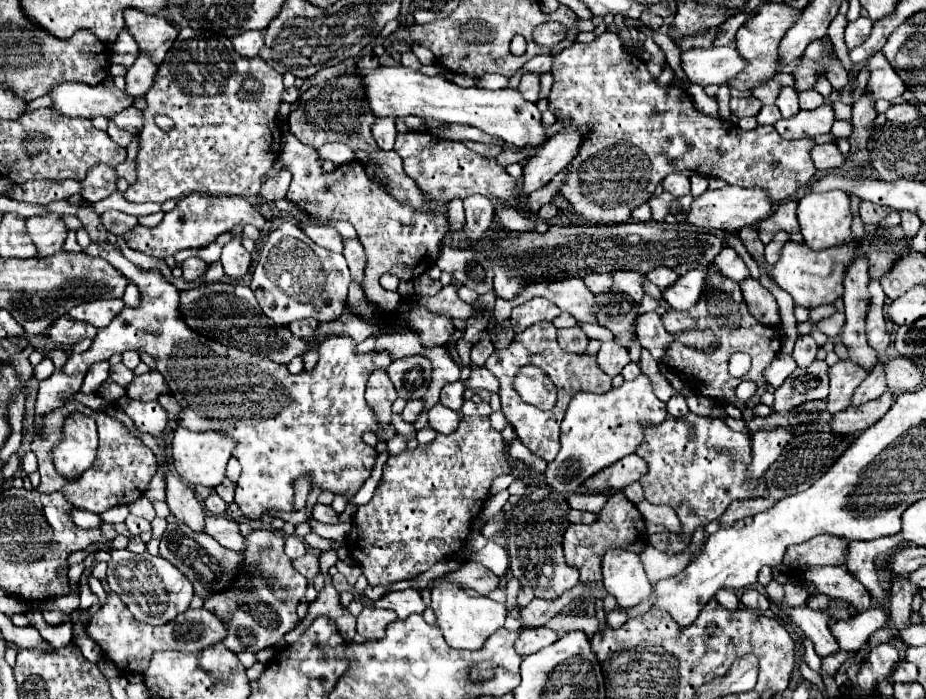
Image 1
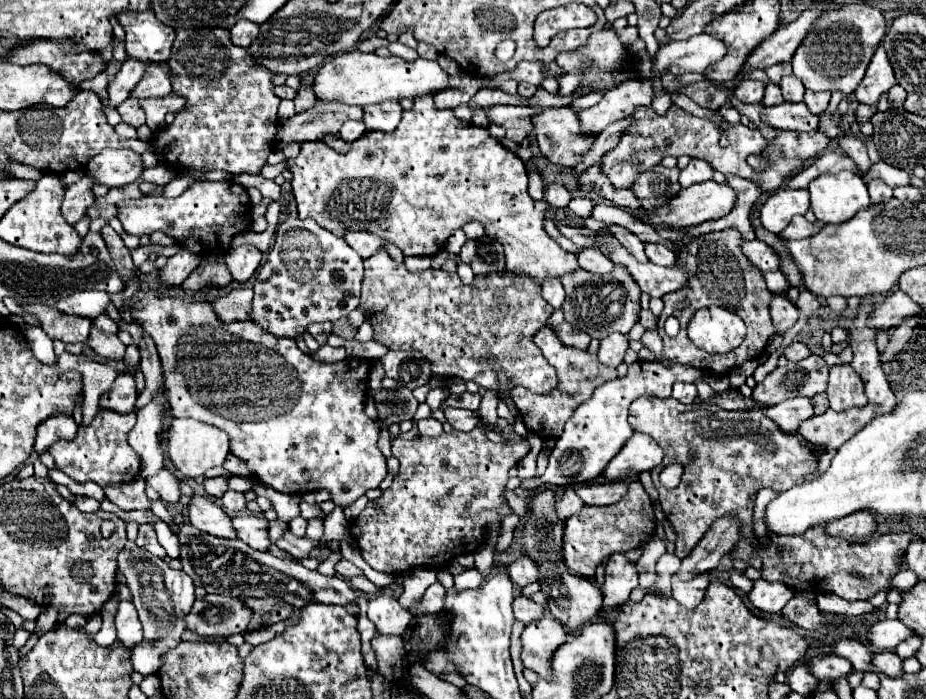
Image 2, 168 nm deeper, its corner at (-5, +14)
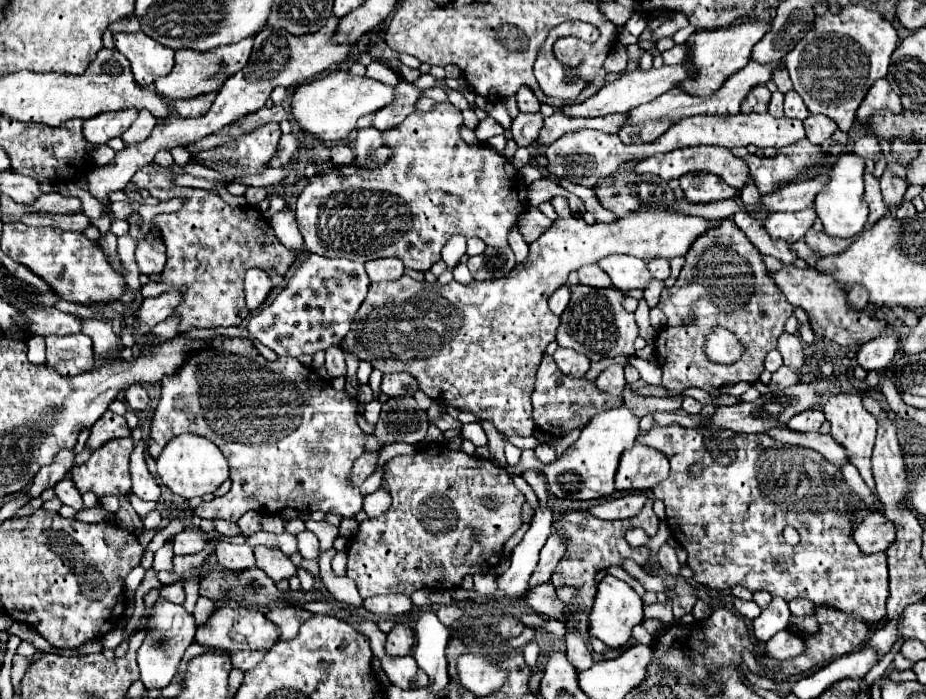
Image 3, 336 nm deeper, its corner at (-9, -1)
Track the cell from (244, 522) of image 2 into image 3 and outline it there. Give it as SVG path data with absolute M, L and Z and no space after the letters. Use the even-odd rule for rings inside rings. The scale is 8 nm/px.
M255 547L257 567L263 569L275 583L281 579L291 579L297 573L297 567L281 551L269 551L267 547Z

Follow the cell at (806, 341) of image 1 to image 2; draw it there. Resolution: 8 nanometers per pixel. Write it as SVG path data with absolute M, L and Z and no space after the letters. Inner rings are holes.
M793 342L793 344L789 344L789 346L785 348L785 356L787 356L789 360L793 360L793 362L803 360L803 358L807 358L809 354L811 354L811 350L809 350L809 346L803 344L803 342Z

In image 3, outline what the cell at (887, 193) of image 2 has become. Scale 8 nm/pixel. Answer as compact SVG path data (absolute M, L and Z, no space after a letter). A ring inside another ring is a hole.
M885 169L883 177L881 177L881 193L883 193L883 199L887 205L893 205L893 203L899 203L903 199L907 191L907 183L897 177L893 171Z

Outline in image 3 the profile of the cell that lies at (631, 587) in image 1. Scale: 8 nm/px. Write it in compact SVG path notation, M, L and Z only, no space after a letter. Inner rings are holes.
M605 575L597 587L595 605L589 611L589 635L601 639L609 649L625 647L631 639L631 629L643 621L643 603L641 597L621 579L613 575Z

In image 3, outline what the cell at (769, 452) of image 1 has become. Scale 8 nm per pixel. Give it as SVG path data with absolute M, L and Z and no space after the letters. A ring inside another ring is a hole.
M807 409L807 411L803 411L803 413L799 413L799 415L795 415L789 423L787 423L787 427L789 429L795 429L795 431L819 431L819 427L825 423L825 415L823 415L823 411L819 411L819 409Z

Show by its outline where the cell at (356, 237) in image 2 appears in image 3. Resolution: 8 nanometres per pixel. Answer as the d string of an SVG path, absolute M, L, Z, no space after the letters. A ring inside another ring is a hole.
M375 259L371 263L365 263L367 267L367 273L369 273L369 279L373 283L379 283L379 281L395 281L403 275L403 263L399 259Z

